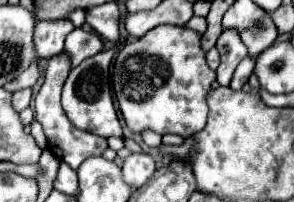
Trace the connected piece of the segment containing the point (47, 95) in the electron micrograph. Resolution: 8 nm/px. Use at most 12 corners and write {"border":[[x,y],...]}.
{"border":[[69,57],[41,59],[35,119],[49,151],[77,169],[107,139],[77,129],[61,106]]}

